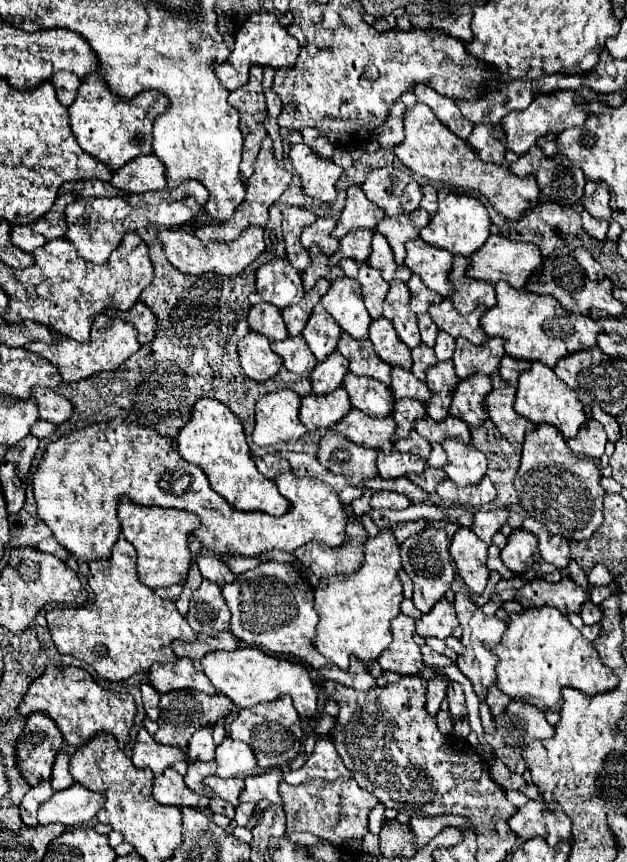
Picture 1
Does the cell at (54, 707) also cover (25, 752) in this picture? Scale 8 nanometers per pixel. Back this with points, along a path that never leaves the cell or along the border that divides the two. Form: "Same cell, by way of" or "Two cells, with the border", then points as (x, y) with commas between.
Two cells, with the border (27, 717), (31, 716), (34, 712), (41, 712), (52, 718), (58, 730), (62, 733), (65, 740), (64, 746)

